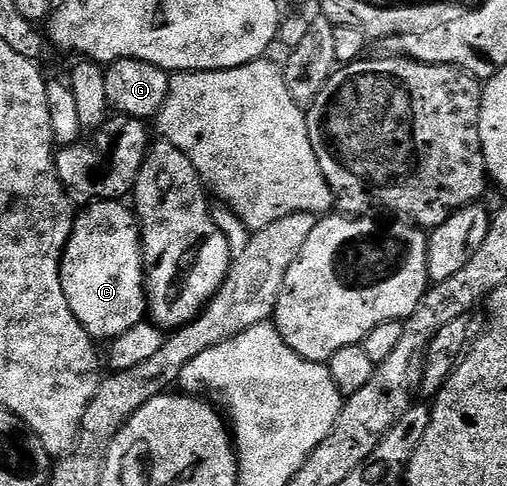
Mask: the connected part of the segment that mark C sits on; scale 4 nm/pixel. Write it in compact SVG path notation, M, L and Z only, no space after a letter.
M102 199L99 203L90 203L85 211L73 220L73 232L65 246L61 258L61 284L71 305L71 313L87 329L94 341L112 341L127 333L146 318L147 300L145 297L145 255L141 251L141 224L132 206L124 207L124 202L116 199Z

